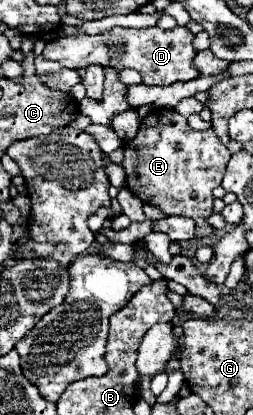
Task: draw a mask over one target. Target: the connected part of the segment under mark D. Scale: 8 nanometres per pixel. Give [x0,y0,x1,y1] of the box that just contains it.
[42,26,198,86]

